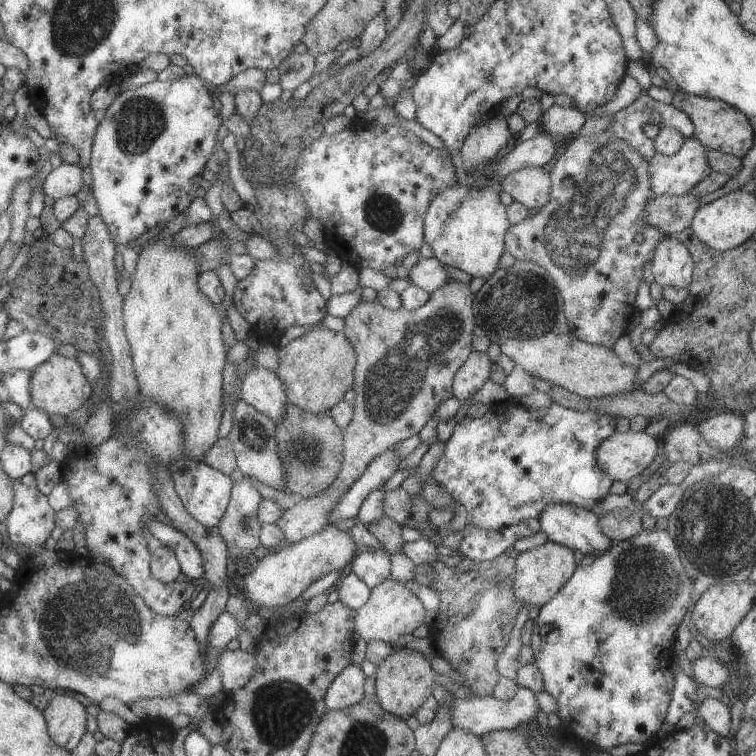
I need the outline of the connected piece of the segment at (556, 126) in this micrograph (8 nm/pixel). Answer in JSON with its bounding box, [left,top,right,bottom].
[539,104,586,141]

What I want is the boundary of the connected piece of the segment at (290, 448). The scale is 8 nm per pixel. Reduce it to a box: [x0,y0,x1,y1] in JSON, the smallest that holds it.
[275,404,342,498]

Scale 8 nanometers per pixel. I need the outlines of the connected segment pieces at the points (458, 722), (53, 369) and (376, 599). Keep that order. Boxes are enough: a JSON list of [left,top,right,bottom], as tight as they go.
[[449,686,542,737],[29,354,92,416],[353,579,425,644]]

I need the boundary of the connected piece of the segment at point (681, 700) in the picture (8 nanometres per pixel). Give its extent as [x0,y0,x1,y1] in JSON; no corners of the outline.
[665,666,721,731]

